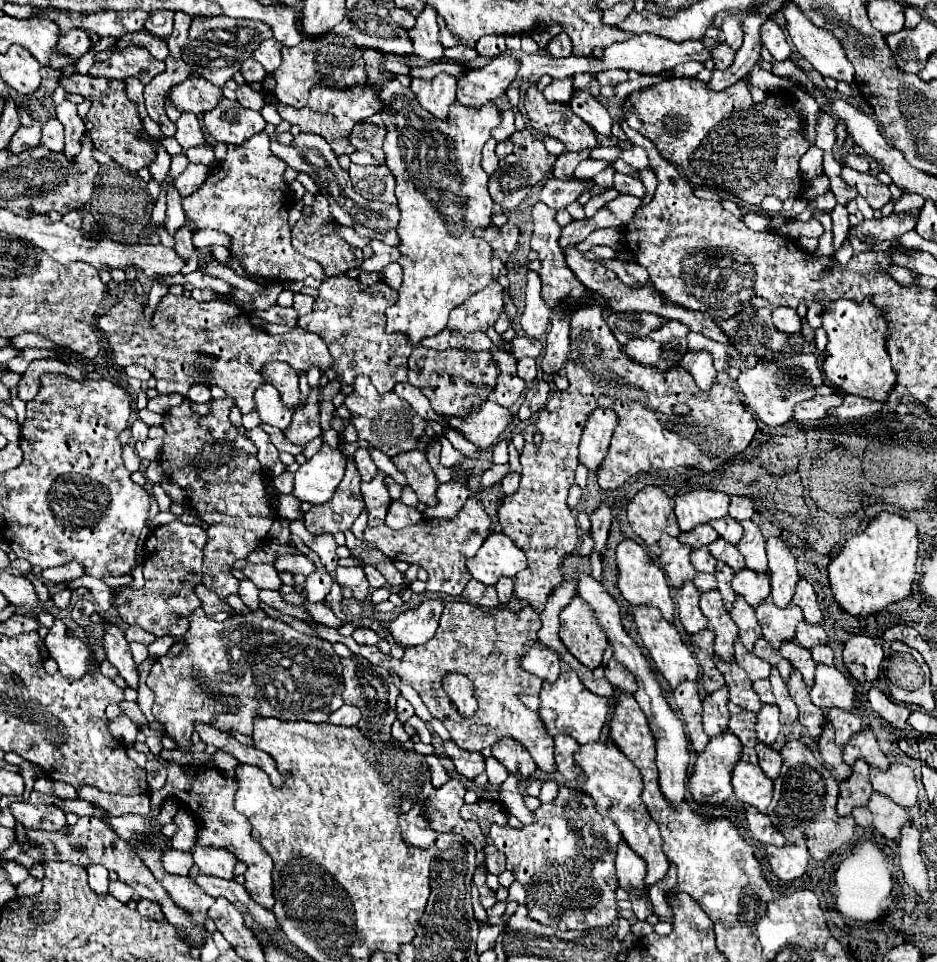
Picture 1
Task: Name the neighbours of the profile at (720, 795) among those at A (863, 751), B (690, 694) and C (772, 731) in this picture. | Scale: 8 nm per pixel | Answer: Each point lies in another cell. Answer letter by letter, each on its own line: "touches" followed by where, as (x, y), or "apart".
A: apart
B: touches (704, 748)
C: apart

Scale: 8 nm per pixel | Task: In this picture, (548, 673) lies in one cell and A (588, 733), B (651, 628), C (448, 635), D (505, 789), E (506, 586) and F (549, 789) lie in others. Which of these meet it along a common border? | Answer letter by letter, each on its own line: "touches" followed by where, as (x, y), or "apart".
A: touches (555, 680)
B: apart
C: touches (523, 668)
D: apart
E: apart
F: apart

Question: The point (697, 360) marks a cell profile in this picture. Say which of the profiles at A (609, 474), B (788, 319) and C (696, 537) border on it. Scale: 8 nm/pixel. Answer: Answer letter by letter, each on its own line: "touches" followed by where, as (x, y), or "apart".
A: touches (695, 381)
B: apart
C: apart

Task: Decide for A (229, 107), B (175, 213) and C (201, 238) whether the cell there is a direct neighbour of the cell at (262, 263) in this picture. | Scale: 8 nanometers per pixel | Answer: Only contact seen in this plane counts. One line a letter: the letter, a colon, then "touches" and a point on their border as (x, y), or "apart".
A: touches (245, 140)
B: touches (183, 211)
C: touches (217, 230)

